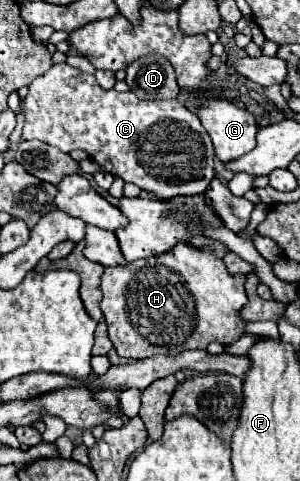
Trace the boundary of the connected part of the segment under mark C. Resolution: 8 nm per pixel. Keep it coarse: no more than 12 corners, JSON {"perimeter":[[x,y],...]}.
{"perimeter":[[52,65],[24,139],[158,197],[204,193],[214,147],[178,99]]}

